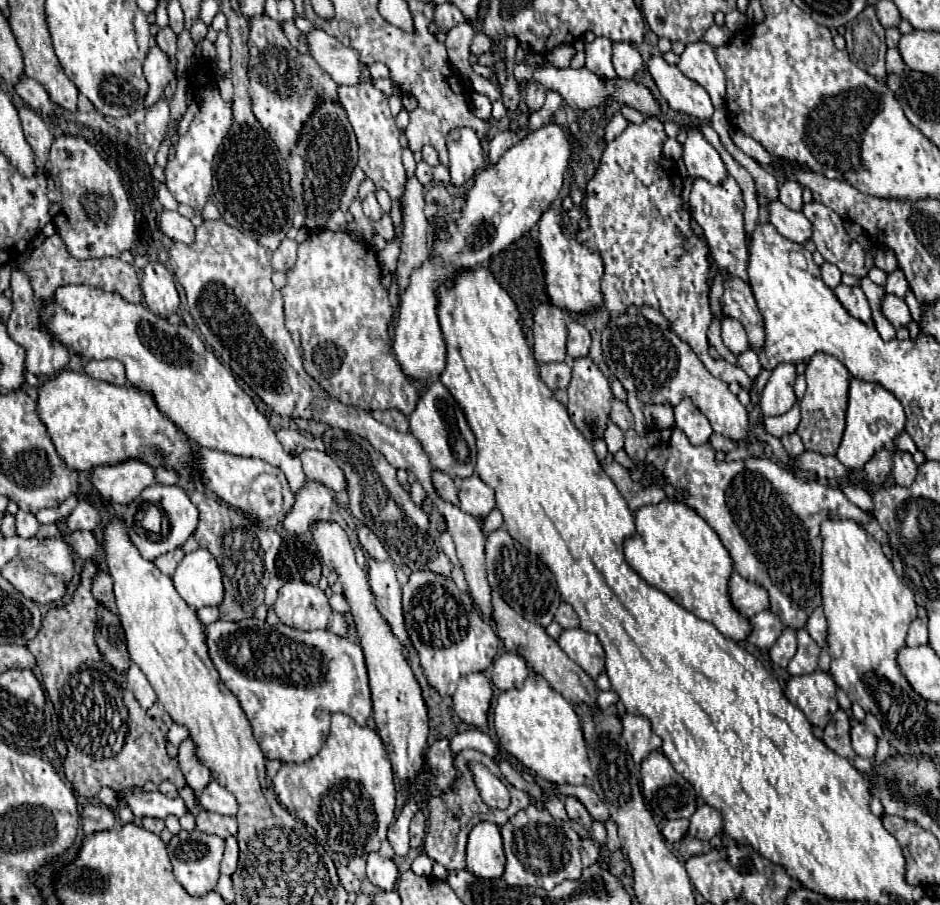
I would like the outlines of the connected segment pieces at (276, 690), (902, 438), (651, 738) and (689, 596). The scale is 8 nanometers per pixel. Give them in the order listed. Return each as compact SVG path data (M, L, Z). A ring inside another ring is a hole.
M227 621L205 625L205 641L209 657L221 675L221 681L239 699L239 705L245 711L253 735L261 745L265 757L279 759L283 763L305 763L313 755L317 755L327 741L329 721L333 713L345 713L353 717L357 725L367 725L367 719L373 711L367 667L359 643L347 637L339 637L331 631L297 631L285 625L281 629L283 631L279 635L287 637L293 657L289 677L281 681L249 677L221 655L221 641L231 635Z
M903 431L895 440L895 451L907 451L913 455L917 450L913 439L906 431Z
M627 713L623 717L621 735L627 741L627 747L629 747L629 753L631 753L633 761L635 761L635 765L639 765L649 753L661 751L661 739L653 733L651 723L645 717Z
M663 499L657 505L639 507L633 515L637 527L635 535L623 543L625 559L631 569L699 619L713 623L725 637L745 641L751 629L749 619L733 609L727 593L733 561L707 521L679 499Z

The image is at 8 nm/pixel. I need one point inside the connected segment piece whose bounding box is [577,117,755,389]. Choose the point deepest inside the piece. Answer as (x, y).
(651, 256)

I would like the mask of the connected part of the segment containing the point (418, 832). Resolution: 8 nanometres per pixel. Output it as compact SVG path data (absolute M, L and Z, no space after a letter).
M417 815L417 817L411 821L411 847L413 847L413 849L421 847L423 837L425 837L425 817L423 817L423 815Z

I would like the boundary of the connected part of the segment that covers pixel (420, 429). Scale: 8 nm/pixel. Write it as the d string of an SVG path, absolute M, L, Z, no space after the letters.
M441 381L431 383L427 391L421 395L417 409L409 415L409 431L421 441L435 469L459 479L471 477L475 473L475 457L477 457L475 437L465 421L461 407Z

